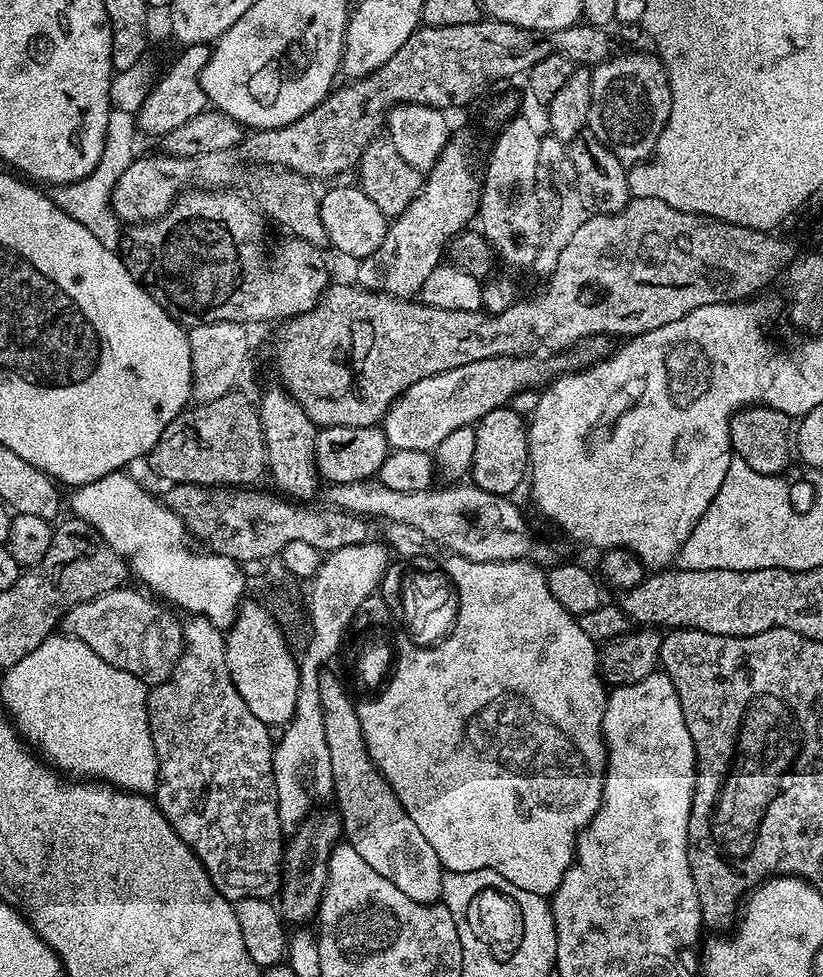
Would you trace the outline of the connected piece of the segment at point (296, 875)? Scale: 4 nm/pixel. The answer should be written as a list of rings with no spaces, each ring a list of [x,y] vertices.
[[[332,810],[313,811],[291,833],[284,850],[282,879],[278,893],[280,914],[289,925],[304,926],[308,924],[307,920],[317,919],[320,900],[324,896],[324,887],[328,881],[328,859],[341,836],[340,817]]]

